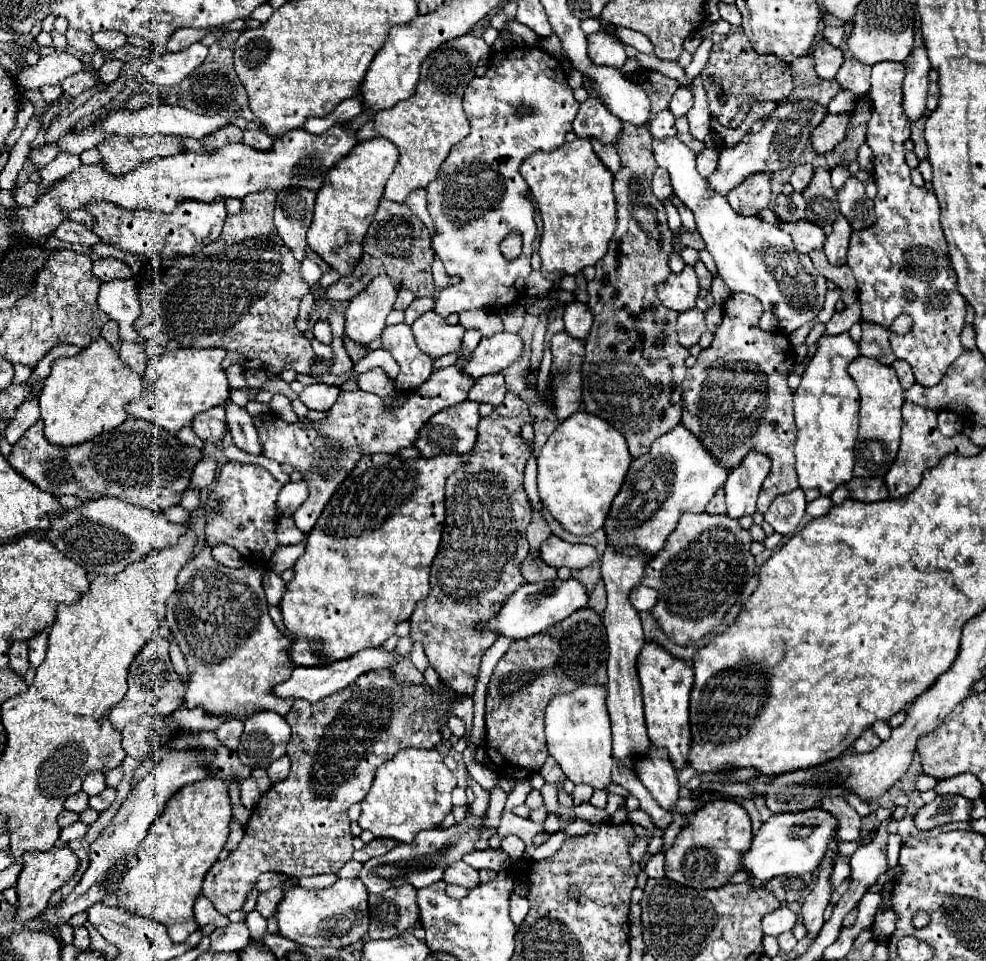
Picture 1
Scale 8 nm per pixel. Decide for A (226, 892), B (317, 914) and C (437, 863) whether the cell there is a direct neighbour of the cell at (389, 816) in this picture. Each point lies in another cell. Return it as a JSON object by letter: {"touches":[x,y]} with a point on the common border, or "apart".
{"A":{"touches":[389,760]},"B":"apart","C":{"touches":[415,836]}}

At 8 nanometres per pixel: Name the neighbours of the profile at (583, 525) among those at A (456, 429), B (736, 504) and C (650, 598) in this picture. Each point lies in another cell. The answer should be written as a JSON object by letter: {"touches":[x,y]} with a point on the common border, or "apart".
{"A":"apart","B":"apart","C":"apart"}

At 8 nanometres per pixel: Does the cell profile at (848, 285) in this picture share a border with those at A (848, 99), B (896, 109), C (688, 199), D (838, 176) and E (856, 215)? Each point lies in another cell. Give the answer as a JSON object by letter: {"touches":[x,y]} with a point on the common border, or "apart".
{"A":"apart","B":{"touches":[854,278]},"C":{"touches":[817,268]},"D":"apart","E":"apart"}

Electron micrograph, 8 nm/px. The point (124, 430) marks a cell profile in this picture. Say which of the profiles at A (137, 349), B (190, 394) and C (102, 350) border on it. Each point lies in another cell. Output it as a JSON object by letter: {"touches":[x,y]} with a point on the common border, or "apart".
{"A":"apart","B":{"touches":[153,423]},"C":{"touches":[81,442]}}

